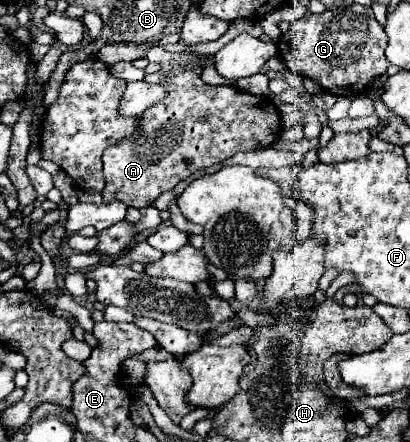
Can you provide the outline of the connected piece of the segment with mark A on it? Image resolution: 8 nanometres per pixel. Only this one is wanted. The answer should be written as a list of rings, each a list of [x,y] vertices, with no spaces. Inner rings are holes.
[[[171,53],[171,59],[161,59],[159,65],[161,73],[171,73],[161,81],[167,87],[167,95],[139,117],[135,135],[111,145],[103,153],[103,173],[107,179],[101,193],[103,203],[123,201],[129,207],[147,207],[195,171],[223,163],[239,151],[265,149],[281,135],[281,113],[271,97],[251,95],[229,85],[207,85],[201,81],[201,75],[183,69],[191,65],[205,67],[201,55]]]

